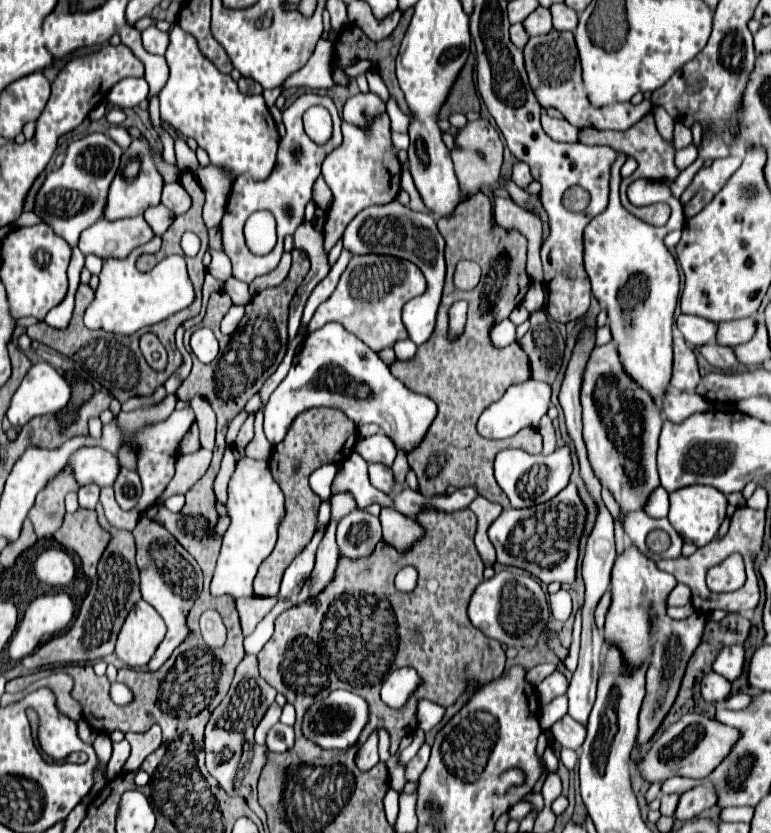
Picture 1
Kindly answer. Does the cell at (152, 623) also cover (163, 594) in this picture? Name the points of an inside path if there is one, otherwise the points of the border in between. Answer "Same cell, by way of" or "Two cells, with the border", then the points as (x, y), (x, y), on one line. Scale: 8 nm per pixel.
Two cells, with the border (142, 599), (157, 610), (167, 625), (165, 639), (161, 642), (160, 647), (157, 648), (147, 668)

